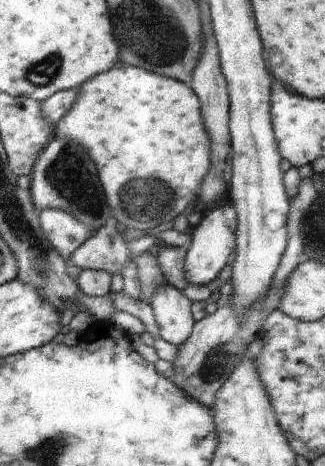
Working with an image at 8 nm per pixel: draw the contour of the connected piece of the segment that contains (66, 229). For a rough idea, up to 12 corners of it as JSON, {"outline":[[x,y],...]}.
{"outline":[[43,209],[46,239],[67,262],[93,233],[62,209]]}

